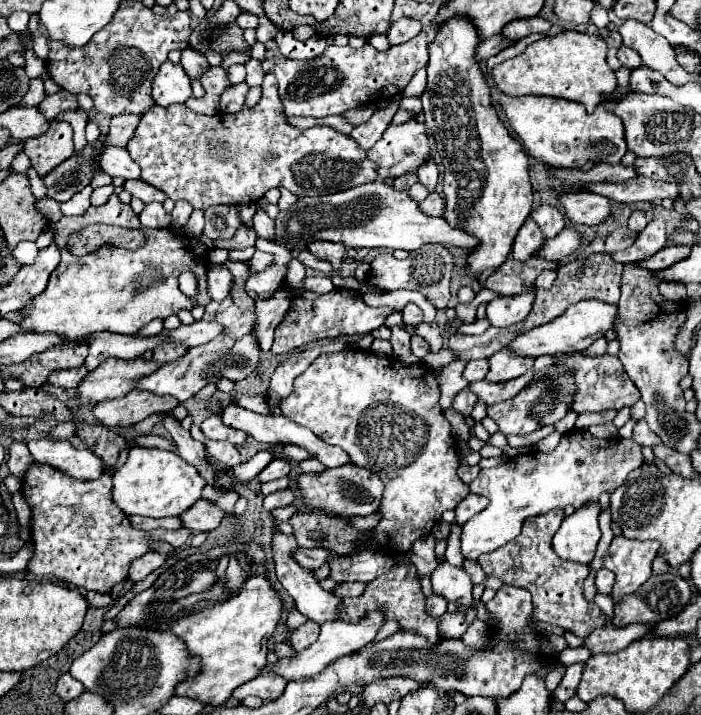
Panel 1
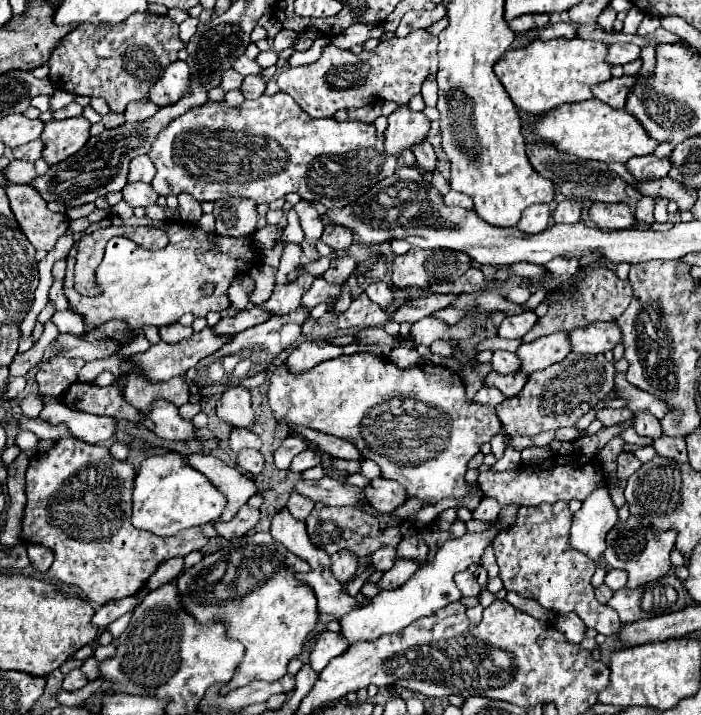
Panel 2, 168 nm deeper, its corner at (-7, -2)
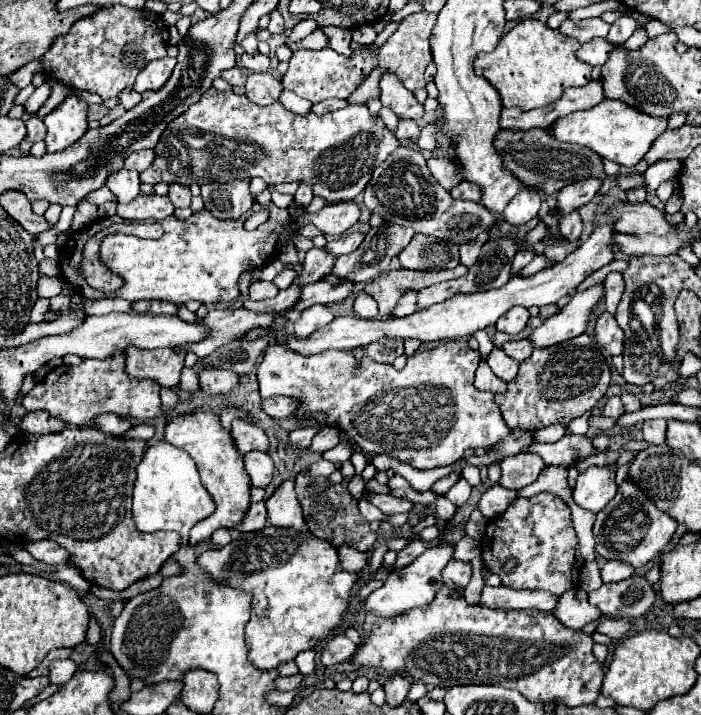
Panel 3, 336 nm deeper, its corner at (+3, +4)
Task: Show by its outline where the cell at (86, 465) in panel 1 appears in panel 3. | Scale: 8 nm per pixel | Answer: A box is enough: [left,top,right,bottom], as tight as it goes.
[120,424,154,440]

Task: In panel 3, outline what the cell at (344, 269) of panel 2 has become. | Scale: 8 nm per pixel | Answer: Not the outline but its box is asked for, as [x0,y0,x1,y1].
[324,234,364,256]

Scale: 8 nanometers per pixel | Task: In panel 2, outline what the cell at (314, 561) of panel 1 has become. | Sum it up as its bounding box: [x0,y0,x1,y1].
[332,550,358,584]

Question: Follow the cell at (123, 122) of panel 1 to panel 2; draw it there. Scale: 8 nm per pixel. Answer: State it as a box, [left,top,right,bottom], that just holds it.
[124,100,158,122]

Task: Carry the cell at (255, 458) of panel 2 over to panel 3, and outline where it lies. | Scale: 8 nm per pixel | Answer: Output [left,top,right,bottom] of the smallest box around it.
[244,450,274,488]

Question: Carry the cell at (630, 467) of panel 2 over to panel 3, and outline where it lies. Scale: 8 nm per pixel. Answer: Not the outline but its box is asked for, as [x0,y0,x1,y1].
[528,434,600,466]

